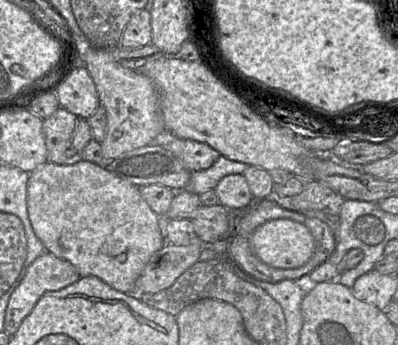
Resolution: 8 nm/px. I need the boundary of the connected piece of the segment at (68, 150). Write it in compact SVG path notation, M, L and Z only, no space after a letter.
M62 107L43 119L43 134L48 162L59 165L83 160L84 148L92 139L88 121Z

